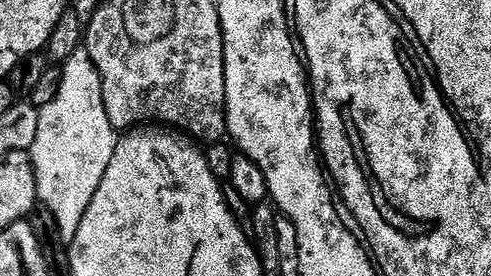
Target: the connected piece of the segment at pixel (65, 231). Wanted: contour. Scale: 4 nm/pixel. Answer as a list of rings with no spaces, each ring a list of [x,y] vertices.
[[[85,50],[74,52],[62,68],[62,81],[58,93],[40,108],[39,128],[29,148],[34,163],[34,177],[39,201],[54,215],[58,232],[66,242],[73,240],[82,215],[106,173],[108,162],[119,142],[116,130],[110,125],[102,101],[100,74]]]

